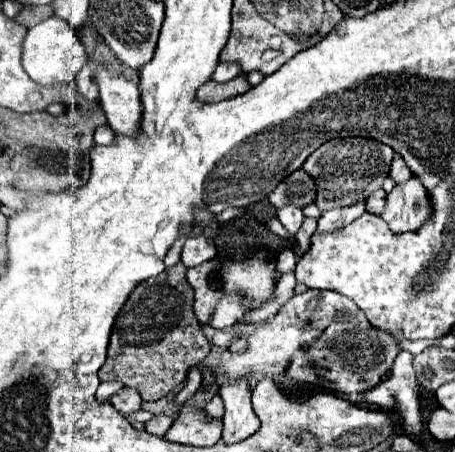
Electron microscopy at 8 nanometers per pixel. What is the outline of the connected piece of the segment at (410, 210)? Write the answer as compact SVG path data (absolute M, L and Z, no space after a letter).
M411 177L405 185L397 185L385 203L381 215L393 233L405 233L417 229L429 217L429 199L419 181Z

